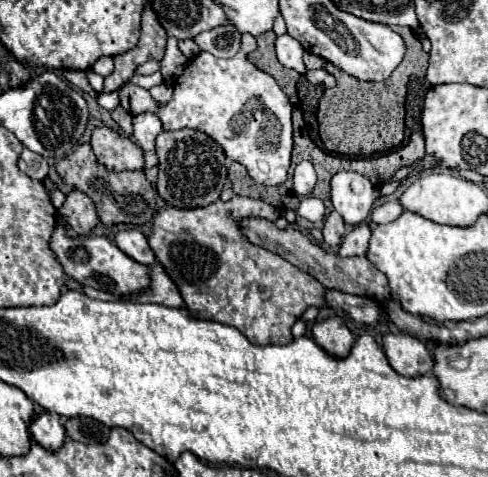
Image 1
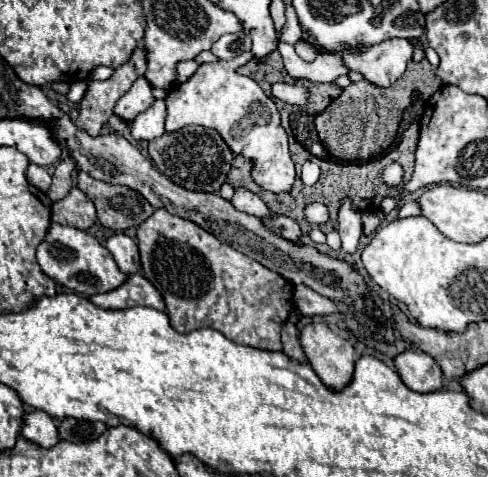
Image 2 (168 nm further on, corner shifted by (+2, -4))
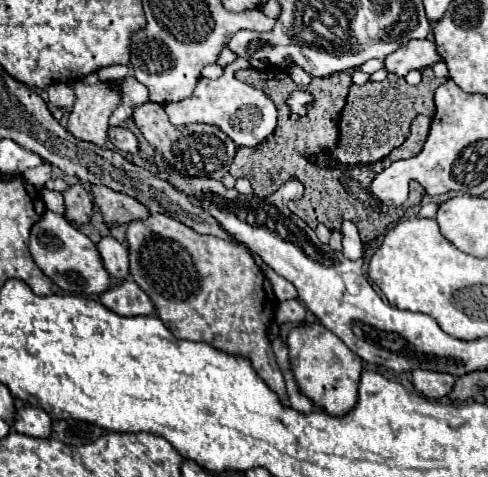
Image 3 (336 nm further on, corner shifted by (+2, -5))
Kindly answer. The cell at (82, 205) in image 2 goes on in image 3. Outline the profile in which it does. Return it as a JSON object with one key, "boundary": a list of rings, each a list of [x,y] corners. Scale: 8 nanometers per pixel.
{"boundary":[[[80,184],[70,186],[64,192],[64,218],[72,224],[86,224],[92,216],[92,196],[88,190],[84,190]]]}

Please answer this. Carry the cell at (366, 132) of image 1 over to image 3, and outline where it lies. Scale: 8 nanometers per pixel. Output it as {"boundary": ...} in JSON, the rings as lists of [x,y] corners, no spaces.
{"boundary":[[[424,68],[422,82],[418,86],[410,86],[404,78],[396,78],[394,74],[388,76],[384,82],[366,82],[364,86],[352,86],[346,106],[340,112],[338,142],[334,148],[330,148],[332,158],[348,166],[370,164],[386,158],[406,140],[410,124],[418,114],[432,116],[434,90],[442,82],[444,78],[438,80],[432,68]]]}

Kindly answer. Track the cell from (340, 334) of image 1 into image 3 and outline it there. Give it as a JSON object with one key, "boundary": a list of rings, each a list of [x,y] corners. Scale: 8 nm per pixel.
{"boundary":[[[322,324],[296,326],[288,334],[288,348],[292,354],[292,370],[296,374],[296,382],[300,382],[300,390],[308,394],[314,406],[324,406],[330,414],[342,416],[356,404],[358,382],[362,372],[362,360],[356,356],[338,336],[334,336]]]}

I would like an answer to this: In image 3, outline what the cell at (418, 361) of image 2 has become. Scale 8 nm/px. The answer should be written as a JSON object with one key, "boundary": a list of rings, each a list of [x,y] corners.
{"boundary":[[[414,370],[412,384],[414,384],[416,392],[420,392],[422,396],[438,400],[452,390],[454,376],[450,376],[446,372],[434,372],[434,370]]]}

